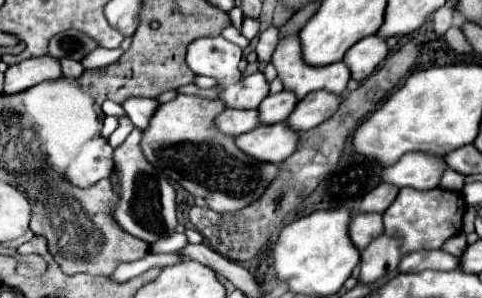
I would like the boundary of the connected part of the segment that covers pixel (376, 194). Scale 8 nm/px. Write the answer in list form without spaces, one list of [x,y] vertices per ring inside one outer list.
[[[378,184],[370,192],[366,192],[366,196],[360,202],[358,212],[360,214],[374,214],[374,212],[382,214],[394,202],[396,194],[398,194],[398,188],[392,188],[392,186],[386,186],[386,184]]]

